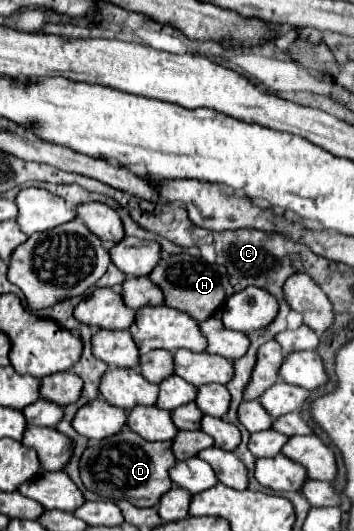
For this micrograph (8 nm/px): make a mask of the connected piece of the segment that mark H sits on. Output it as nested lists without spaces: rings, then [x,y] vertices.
[[[164,254],[162,262],[152,270],[150,280],[162,288],[166,306],[190,314],[196,322],[208,320],[220,310],[224,300],[236,292],[224,266],[208,264],[204,258],[194,258],[190,254]]]

